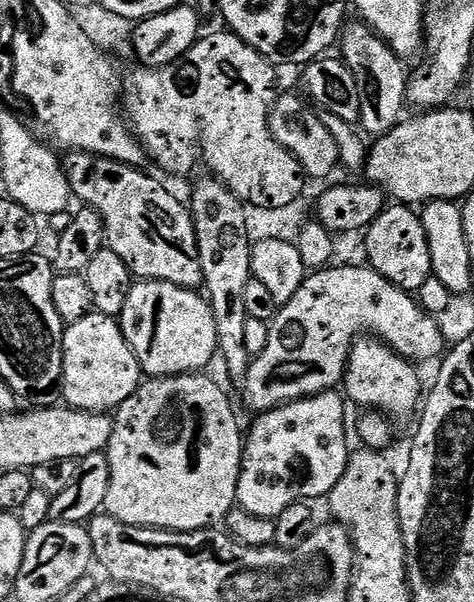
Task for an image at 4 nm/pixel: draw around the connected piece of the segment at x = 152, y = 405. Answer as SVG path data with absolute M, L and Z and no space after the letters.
M209 373L192 375L168 375L162 379L146 378L137 392L127 401L123 401L115 412L113 432L107 448L111 481L107 485L107 497L103 508L104 514L123 521L123 525L132 527L155 527L158 531L208 531L224 524L227 513L237 503L237 486L241 476L241 454L245 451L243 427L233 412L233 403L229 395L209 376Z

